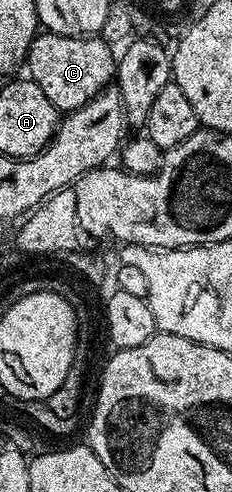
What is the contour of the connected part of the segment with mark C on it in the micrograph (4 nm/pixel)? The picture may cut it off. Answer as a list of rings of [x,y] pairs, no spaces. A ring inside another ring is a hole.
[[[39,32],[26,53],[25,68],[30,68],[29,80],[35,81],[48,99],[63,114],[84,107],[97,93],[115,80],[116,53],[98,35],[65,37],[59,33]]]

